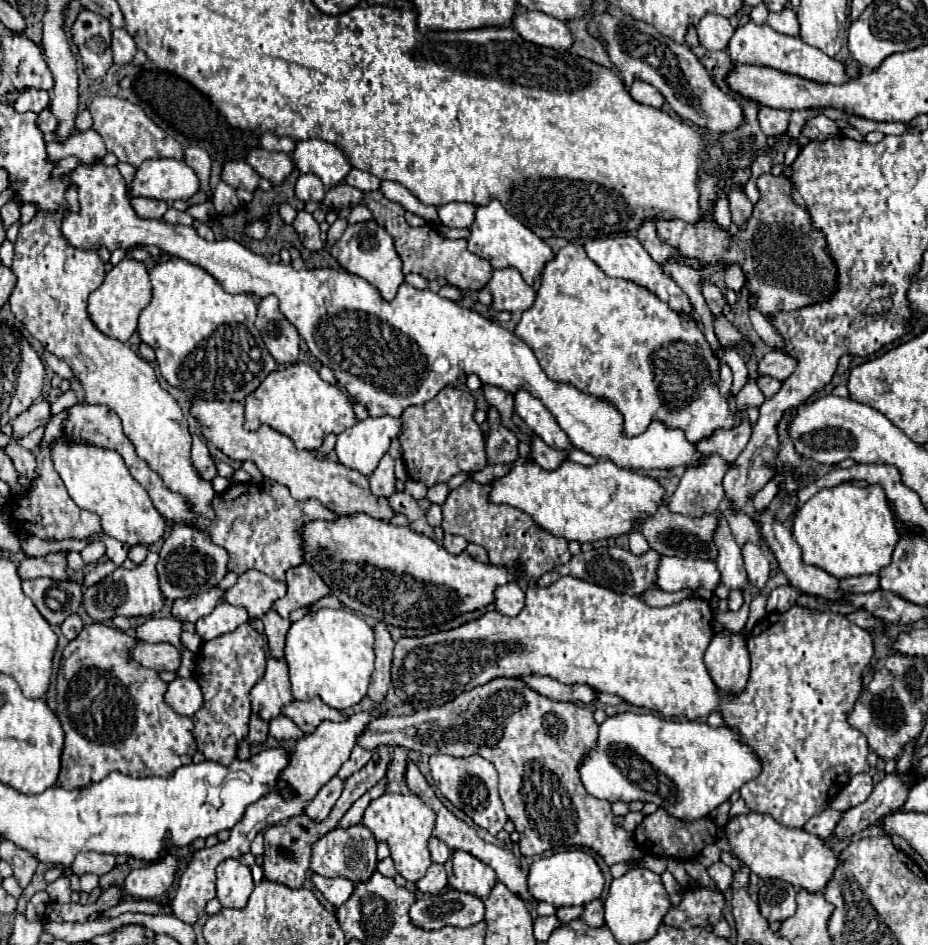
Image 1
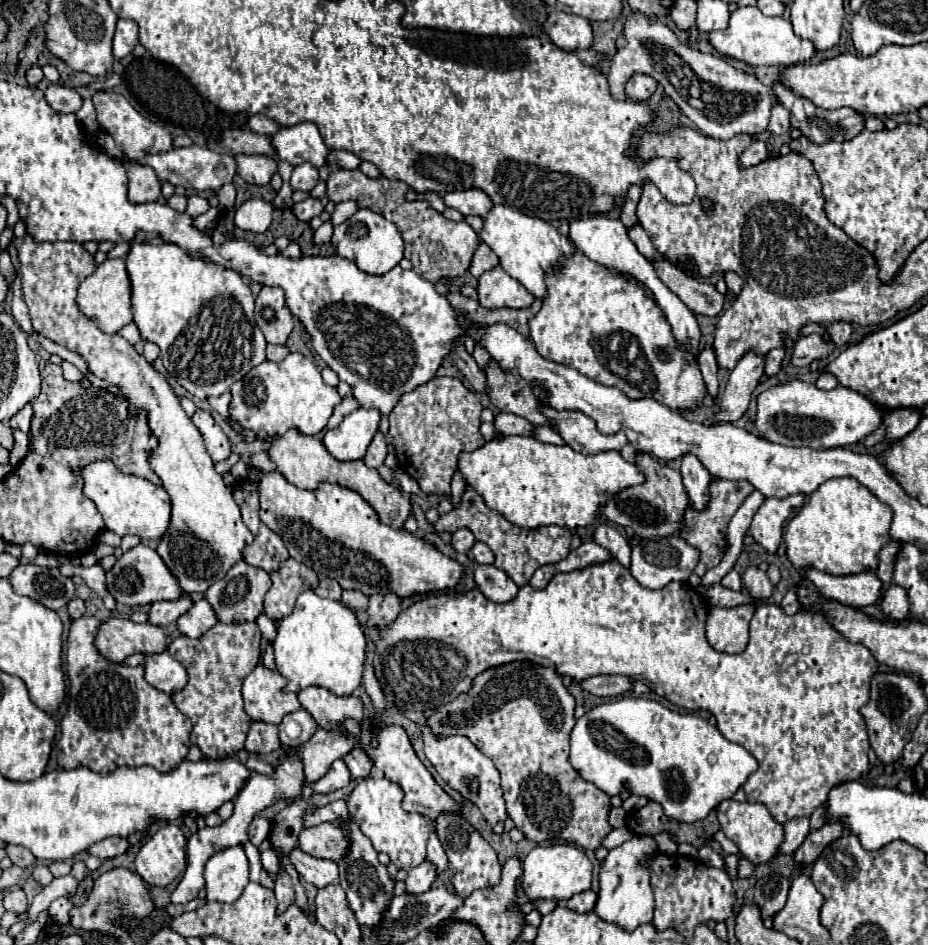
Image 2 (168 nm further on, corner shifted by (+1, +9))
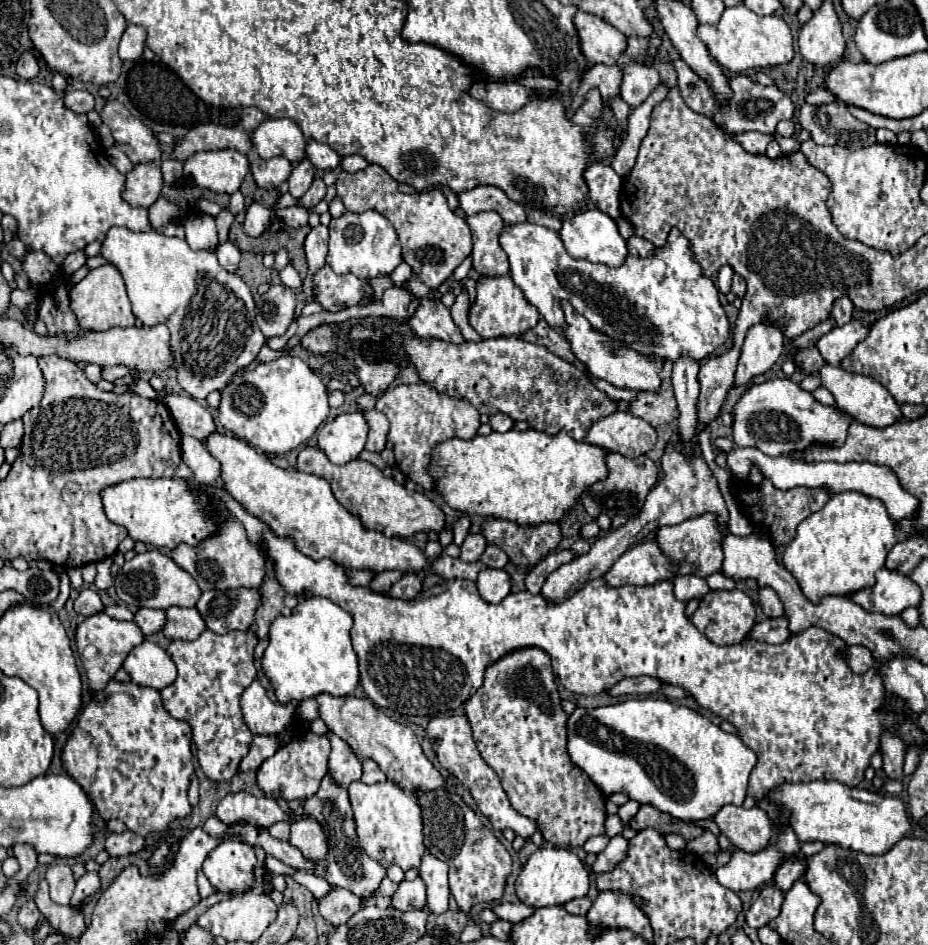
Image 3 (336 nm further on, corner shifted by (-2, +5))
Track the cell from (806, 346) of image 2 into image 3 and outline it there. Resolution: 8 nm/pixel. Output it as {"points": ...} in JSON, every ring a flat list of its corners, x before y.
{"points":[[852,319,850,323,832,329,832,333,826,333,824,337,820,337,820,341,816,343,820,355,826,359,828,365,840,365,842,359,852,353,852,349,868,335,870,325]]}

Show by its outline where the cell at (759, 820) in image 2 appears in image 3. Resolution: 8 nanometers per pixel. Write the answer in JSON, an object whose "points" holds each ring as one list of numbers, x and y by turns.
{"points":[[724,805,714,815,722,835,726,835,738,849,746,853,758,853,768,847,772,837,772,821,760,807,736,807]]}

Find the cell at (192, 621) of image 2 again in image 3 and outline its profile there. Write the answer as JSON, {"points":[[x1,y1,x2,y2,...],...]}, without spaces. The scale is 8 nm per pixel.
{"points":[[168,607,166,609,166,623,162,627,162,633,168,639,196,639,206,629,200,613,196,607,184,609,184,607]]}

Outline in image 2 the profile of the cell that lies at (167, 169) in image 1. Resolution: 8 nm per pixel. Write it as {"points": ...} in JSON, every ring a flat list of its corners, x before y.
{"points":[[189,145,181,149,171,149,165,153,155,153,155,155,145,155,141,165,149,165,155,169,157,179,161,183,171,183,175,187,185,187,185,189,195,189,195,191,217,191,221,185,231,183,235,177,235,159,231,155,221,155,217,151,199,147,199,145]]}

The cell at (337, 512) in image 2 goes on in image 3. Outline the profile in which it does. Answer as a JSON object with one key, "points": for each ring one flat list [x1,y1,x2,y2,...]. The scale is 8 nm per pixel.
{"points":[[210,433,208,439,206,439,206,449,210,451,210,455,214,459,218,459,220,463,220,479,222,479,222,487,246,509,250,511,254,517,262,519,276,535,290,535,294,537,294,543,296,547,312,557,312,559,332,559,340,565,344,565,346,569,374,569,376,573,382,573,386,569,398,569,402,573,406,573,408,569,412,571,422,571,426,567,426,557,424,553,412,545,412,543,406,543,402,539,390,539,390,537,384,537,382,533,376,533,376,531,368,531,360,525,360,519,352,513,348,513,338,501,336,497,332,497,332,491,330,491,330,485,328,481,324,481,322,477,316,477,316,475,310,475,310,473,302,473,302,471,296,471,294,467,290,469,280,469,276,465,270,463,270,459,260,453,258,449,250,447,246,441,242,439,236,439,236,437,230,437,230,435,224,435,224,433]]}

